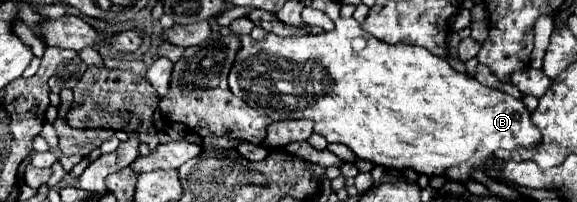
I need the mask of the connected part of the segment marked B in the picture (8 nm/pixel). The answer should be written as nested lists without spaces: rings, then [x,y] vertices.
[[[340,20],[336,22],[336,28],[332,32],[324,32],[324,34],[316,34],[316,36],[302,36],[302,38],[280,38],[276,34],[268,34],[266,40],[256,42],[250,36],[240,36],[242,40],[242,48],[240,54],[236,56],[236,62],[232,64],[228,82],[230,82],[230,90],[242,98],[244,102],[248,102],[248,106],[252,108],[266,108],[268,116],[272,120],[290,120],[290,118],[310,118],[314,120],[314,132],[326,136],[328,142],[342,142],[346,144],[358,158],[362,160],[370,160],[372,164],[382,164],[390,170],[398,168],[412,168],[418,174],[426,174],[426,176],[448,176],[448,180],[458,180],[458,182],[466,182],[470,180],[470,172],[472,170],[482,170],[482,166],[488,160],[494,160],[496,164],[504,166],[506,162],[498,160],[494,156],[494,150],[498,148],[508,148],[508,150],[518,150],[518,148],[538,148],[542,144],[542,134],[536,128],[536,124],[532,122],[532,114],[530,110],[524,106],[524,102],[520,98],[512,98],[506,92],[498,90],[498,88],[490,88],[480,84],[476,78],[464,74],[464,72],[456,72],[444,58],[438,58],[434,54],[430,54],[424,48],[418,46],[392,46],[386,42],[380,42],[376,38],[372,38],[370,34],[364,34],[362,26],[354,20]]]

